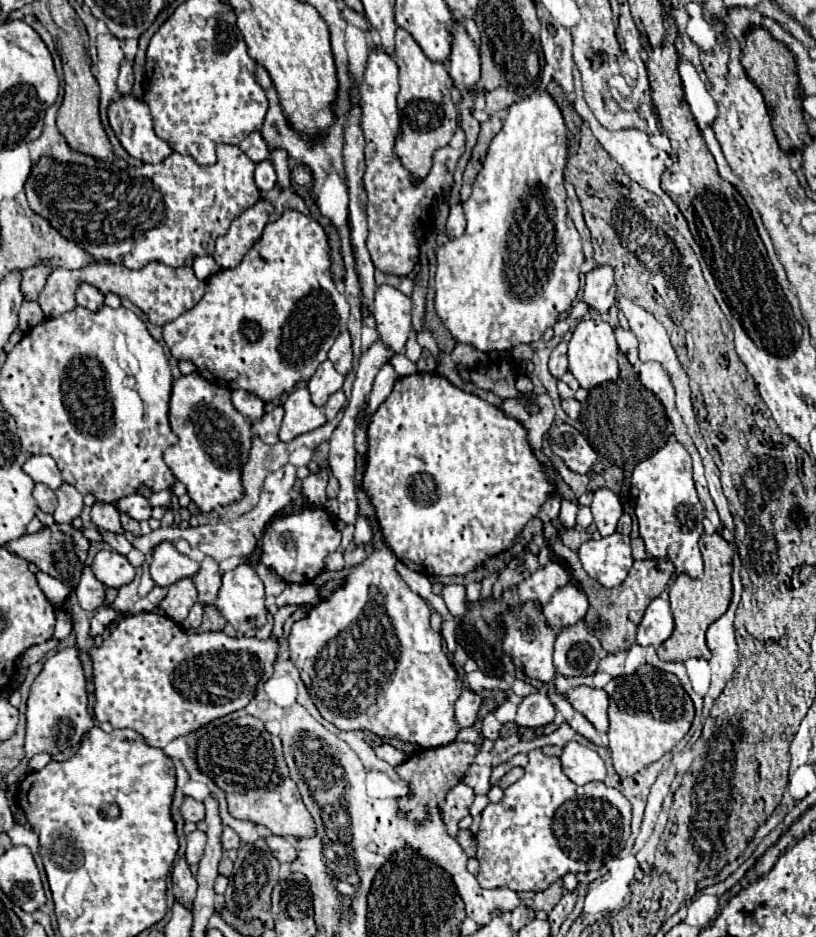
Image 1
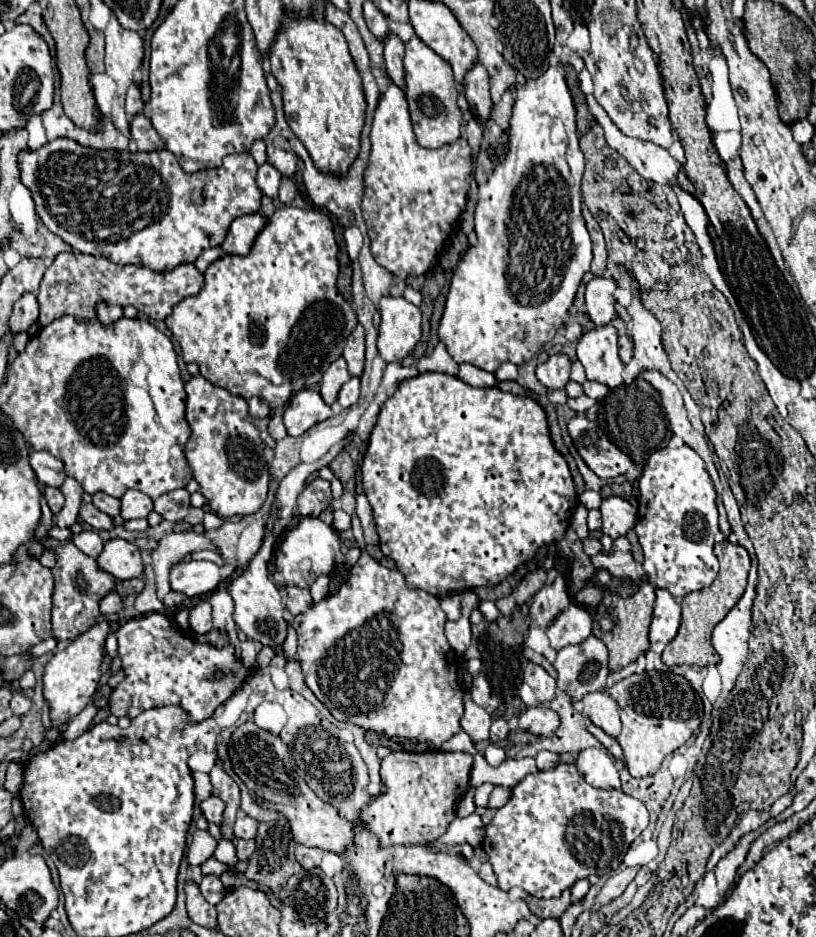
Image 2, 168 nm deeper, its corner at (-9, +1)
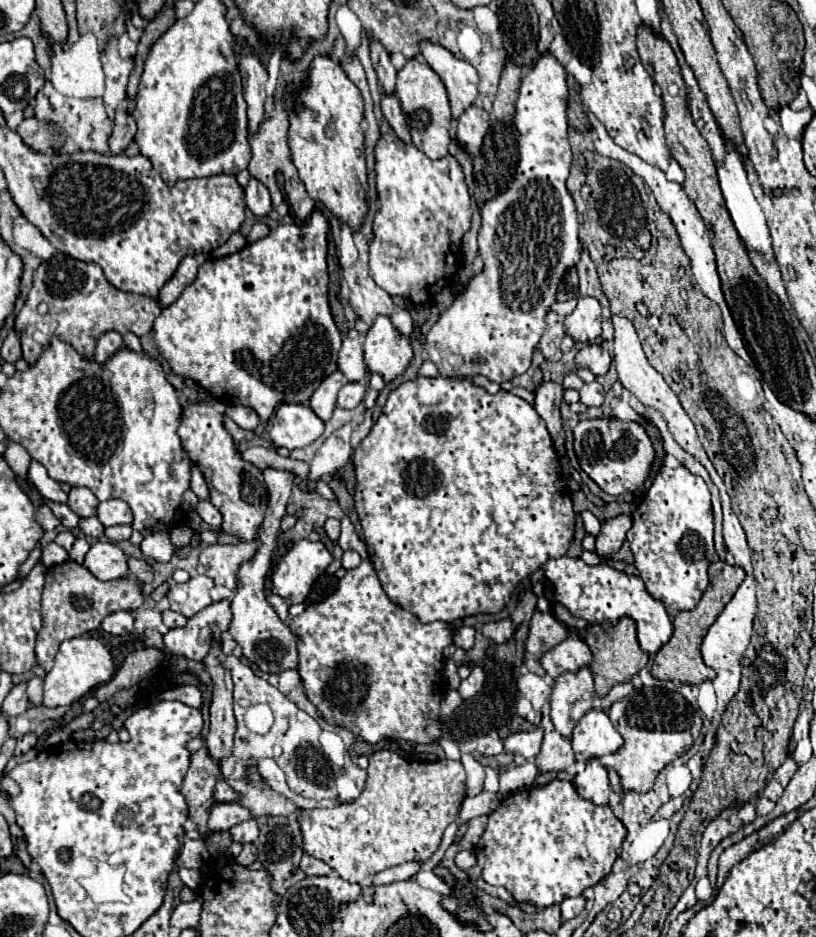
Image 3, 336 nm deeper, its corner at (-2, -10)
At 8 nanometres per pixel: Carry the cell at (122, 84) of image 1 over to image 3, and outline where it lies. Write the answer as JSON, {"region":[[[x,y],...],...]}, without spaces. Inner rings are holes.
{"region":[[[117,110],[115,122],[113,122],[113,132],[109,136],[109,150],[111,150],[111,154],[123,152],[133,142],[135,132],[137,132],[135,120],[125,110]]]}

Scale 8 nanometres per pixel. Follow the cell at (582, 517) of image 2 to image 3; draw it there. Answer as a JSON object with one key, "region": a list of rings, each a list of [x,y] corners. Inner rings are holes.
{"region":[[[663,466],[633,514],[627,540],[647,592],[663,602],[669,616],[673,618],[683,610],[693,610],[709,586],[707,568],[715,554],[713,508],[703,478],[691,474],[685,466]]]}

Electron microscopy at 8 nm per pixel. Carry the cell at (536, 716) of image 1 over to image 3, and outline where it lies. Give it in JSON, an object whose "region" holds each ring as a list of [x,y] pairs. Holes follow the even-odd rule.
{"region":[[[535,728],[533,732],[517,732],[505,740],[505,752],[533,760],[541,750],[541,740],[543,740],[541,728]]]}

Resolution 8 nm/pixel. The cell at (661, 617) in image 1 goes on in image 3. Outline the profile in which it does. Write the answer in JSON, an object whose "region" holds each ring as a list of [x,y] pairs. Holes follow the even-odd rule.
{"region":[[[561,556],[549,560],[545,566],[545,576],[555,586],[555,598],[573,616],[587,620],[589,624],[615,624],[617,620],[629,616],[637,626],[637,640],[641,650],[655,654],[673,634],[671,618],[665,606],[649,596],[645,584],[639,576],[625,574],[611,566],[589,566],[581,558]]]}

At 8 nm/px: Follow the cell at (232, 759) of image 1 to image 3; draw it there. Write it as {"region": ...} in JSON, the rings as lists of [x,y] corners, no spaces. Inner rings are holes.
{"region":[[[383,750],[369,758],[367,782],[361,796],[349,804],[335,808],[313,808],[301,810],[299,824],[303,832],[305,852],[327,862],[339,876],[351,884],[361,884],[367,876],[381,870],[393,868],[405,862],[425,864],[441,844],[445,828],[457,820],[461,802],[465,798],[465,768],[461,762],[437,760],[437,762],[415,762],[405,760],[395,752]]]}

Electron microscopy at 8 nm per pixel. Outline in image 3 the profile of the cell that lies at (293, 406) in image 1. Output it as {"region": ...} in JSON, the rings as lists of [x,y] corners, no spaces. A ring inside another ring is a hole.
{"region":[[[279,404],[271,426],[271,442],[277,448],[305,448],[323,434],[323,420],[303,404]]]}

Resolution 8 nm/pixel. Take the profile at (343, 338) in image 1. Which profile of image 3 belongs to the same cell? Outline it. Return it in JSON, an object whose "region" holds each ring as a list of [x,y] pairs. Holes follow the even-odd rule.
{"region":[[[349,330],[343,346],[339,350],[339,370],[349,382],[359,382],[365,378],[365,362],[363,362],[363,344],[357,330]]]}

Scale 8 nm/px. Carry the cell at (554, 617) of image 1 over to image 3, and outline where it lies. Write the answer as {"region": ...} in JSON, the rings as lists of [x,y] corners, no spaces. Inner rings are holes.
{"region":[[[569,636],[563,644],[557,644],[541,658],[541,666],[555,680],[563,672],[577,672],[591,664],[591,650],[577,636]]]}

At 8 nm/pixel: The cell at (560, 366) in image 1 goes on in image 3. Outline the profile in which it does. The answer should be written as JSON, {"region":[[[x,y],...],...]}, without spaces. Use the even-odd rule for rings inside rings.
{"region":[[[543,382],[535,392],[535,410],[545,420],[549,434],[555,440],[555,446],[563,444],[563,428],[559,406],[563,400],[563,386],[555,382]]]}

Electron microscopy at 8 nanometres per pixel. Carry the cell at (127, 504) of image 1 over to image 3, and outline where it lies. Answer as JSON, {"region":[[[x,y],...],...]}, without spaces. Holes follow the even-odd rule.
{"region":[[[117,498],[99,502],[97,506],[97,518],[103,526],[113,526],[113,524],[131,524],[133,522],[133,512],[131,508]]]}

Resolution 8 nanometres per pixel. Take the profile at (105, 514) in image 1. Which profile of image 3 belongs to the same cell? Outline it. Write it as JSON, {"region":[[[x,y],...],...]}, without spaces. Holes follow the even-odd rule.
{"region":[[[71,488],[67,506],[77,514],[77,516],[93,516],[99,500],[89,488]]]}

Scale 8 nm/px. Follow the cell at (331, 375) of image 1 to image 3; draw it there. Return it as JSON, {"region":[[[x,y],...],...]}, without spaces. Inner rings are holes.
{"region":[[[337,370],[337,372],[333,372],[331,376],[327,376],[323,382],[321,382],[321,386],[313,392],[313,396],[311,396],[311,410],[323,420],[323,422],[327,422],[329,418],[331,418],[331,414],[333,414],[333,410],[335,410],[335,402],[337,402],[337,392],[339,392],[339,388],[345,384],[345,378],[343,378],[343,374]]]}

